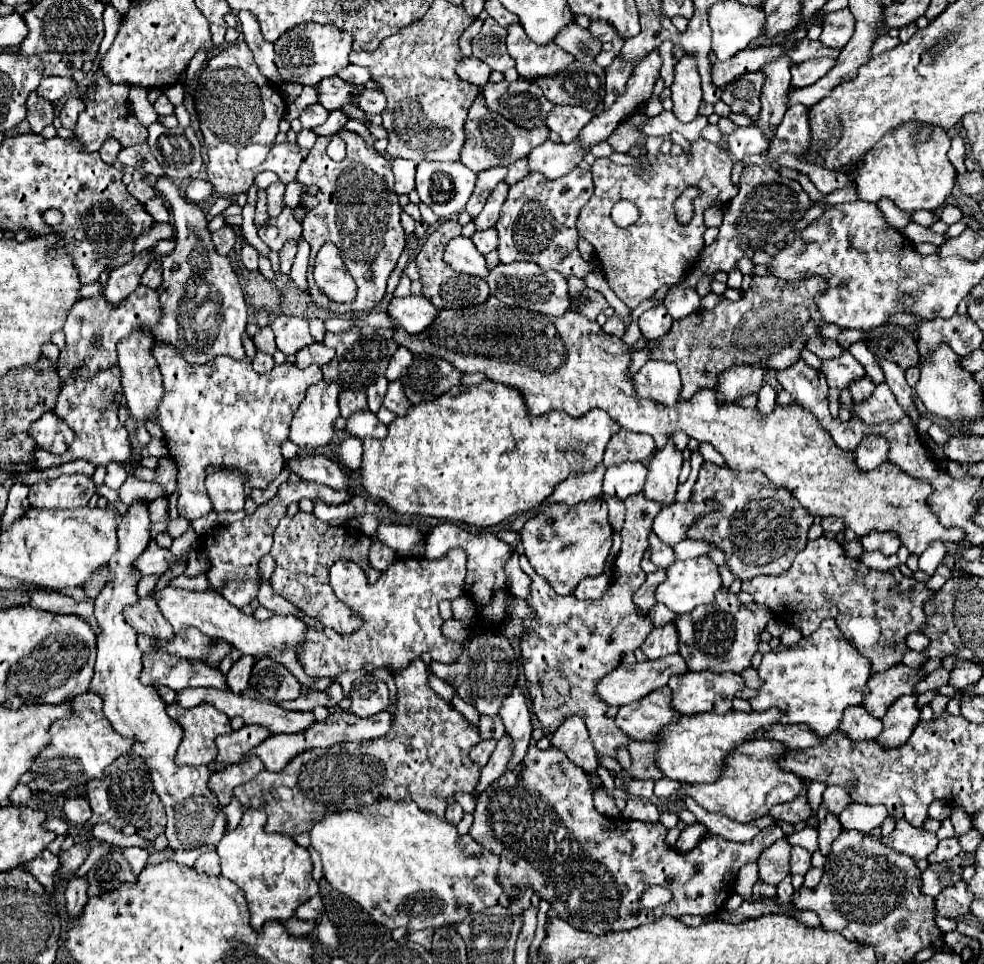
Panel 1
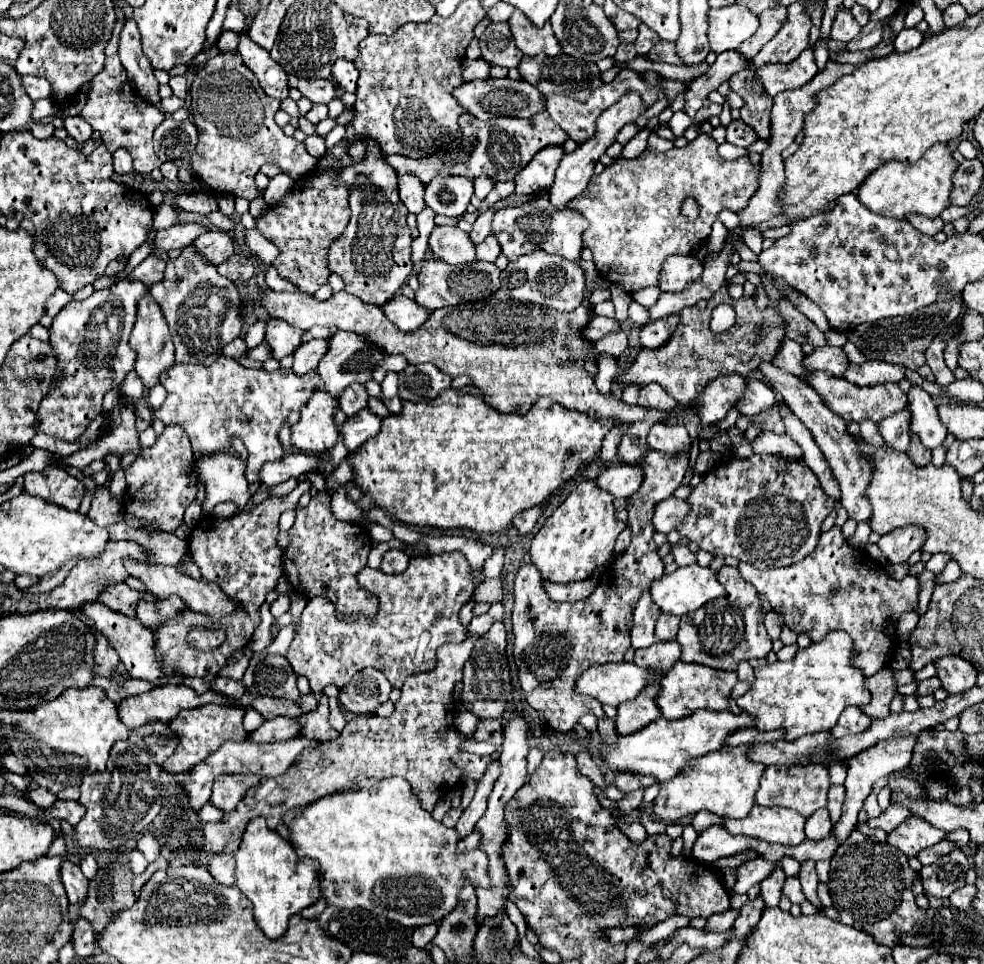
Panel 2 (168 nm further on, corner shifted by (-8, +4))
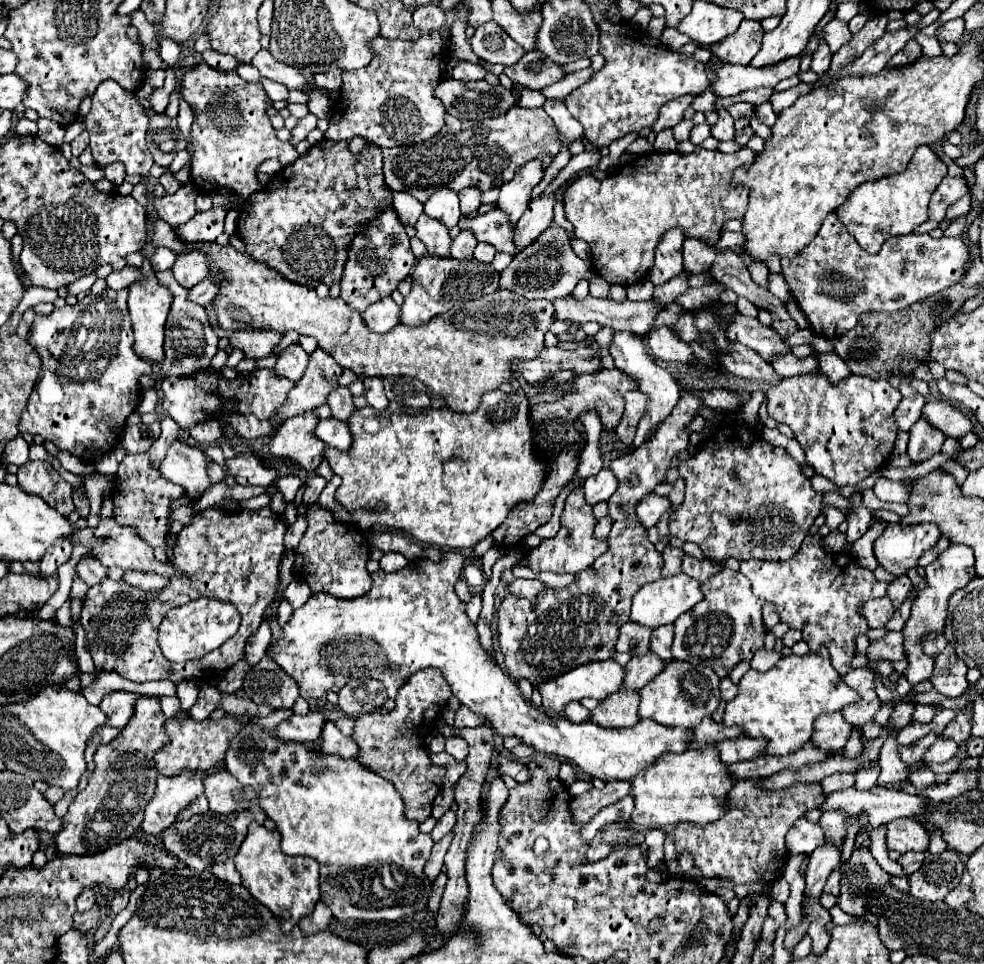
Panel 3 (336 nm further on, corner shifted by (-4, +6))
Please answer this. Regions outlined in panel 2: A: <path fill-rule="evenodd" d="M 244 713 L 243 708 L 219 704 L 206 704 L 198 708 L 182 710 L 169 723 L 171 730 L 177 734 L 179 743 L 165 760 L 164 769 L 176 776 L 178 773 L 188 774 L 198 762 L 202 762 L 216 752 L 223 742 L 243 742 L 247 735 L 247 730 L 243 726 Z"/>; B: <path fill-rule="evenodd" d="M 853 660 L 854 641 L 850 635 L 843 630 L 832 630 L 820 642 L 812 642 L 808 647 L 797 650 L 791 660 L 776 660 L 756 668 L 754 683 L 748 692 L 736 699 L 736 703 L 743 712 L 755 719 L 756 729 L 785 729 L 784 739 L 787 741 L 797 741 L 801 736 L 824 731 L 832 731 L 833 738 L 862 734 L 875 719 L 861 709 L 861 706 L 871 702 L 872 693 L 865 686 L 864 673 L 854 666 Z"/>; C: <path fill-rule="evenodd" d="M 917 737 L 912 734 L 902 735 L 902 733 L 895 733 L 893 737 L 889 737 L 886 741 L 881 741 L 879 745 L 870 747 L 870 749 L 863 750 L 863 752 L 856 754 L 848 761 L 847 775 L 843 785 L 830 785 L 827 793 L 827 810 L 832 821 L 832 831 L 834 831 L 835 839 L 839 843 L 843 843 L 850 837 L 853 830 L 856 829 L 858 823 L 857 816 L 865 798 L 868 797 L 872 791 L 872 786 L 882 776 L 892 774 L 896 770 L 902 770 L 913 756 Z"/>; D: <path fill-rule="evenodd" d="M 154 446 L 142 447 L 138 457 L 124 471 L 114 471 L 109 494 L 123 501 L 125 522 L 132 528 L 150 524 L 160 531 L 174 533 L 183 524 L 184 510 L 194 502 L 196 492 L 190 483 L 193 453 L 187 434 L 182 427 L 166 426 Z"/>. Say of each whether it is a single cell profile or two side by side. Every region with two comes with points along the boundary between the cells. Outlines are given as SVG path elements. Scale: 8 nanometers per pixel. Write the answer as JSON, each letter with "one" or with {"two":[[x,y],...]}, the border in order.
{"A":"one","B":{"two":[[860,707],[854,705],[847,706],[841,712],[831,730]]},"C":{"two":[[843,784],[844,799],[838,815],[838,821],[833,825]]},"D":{"two":[[124,471],[126,489],[122,499]]}}

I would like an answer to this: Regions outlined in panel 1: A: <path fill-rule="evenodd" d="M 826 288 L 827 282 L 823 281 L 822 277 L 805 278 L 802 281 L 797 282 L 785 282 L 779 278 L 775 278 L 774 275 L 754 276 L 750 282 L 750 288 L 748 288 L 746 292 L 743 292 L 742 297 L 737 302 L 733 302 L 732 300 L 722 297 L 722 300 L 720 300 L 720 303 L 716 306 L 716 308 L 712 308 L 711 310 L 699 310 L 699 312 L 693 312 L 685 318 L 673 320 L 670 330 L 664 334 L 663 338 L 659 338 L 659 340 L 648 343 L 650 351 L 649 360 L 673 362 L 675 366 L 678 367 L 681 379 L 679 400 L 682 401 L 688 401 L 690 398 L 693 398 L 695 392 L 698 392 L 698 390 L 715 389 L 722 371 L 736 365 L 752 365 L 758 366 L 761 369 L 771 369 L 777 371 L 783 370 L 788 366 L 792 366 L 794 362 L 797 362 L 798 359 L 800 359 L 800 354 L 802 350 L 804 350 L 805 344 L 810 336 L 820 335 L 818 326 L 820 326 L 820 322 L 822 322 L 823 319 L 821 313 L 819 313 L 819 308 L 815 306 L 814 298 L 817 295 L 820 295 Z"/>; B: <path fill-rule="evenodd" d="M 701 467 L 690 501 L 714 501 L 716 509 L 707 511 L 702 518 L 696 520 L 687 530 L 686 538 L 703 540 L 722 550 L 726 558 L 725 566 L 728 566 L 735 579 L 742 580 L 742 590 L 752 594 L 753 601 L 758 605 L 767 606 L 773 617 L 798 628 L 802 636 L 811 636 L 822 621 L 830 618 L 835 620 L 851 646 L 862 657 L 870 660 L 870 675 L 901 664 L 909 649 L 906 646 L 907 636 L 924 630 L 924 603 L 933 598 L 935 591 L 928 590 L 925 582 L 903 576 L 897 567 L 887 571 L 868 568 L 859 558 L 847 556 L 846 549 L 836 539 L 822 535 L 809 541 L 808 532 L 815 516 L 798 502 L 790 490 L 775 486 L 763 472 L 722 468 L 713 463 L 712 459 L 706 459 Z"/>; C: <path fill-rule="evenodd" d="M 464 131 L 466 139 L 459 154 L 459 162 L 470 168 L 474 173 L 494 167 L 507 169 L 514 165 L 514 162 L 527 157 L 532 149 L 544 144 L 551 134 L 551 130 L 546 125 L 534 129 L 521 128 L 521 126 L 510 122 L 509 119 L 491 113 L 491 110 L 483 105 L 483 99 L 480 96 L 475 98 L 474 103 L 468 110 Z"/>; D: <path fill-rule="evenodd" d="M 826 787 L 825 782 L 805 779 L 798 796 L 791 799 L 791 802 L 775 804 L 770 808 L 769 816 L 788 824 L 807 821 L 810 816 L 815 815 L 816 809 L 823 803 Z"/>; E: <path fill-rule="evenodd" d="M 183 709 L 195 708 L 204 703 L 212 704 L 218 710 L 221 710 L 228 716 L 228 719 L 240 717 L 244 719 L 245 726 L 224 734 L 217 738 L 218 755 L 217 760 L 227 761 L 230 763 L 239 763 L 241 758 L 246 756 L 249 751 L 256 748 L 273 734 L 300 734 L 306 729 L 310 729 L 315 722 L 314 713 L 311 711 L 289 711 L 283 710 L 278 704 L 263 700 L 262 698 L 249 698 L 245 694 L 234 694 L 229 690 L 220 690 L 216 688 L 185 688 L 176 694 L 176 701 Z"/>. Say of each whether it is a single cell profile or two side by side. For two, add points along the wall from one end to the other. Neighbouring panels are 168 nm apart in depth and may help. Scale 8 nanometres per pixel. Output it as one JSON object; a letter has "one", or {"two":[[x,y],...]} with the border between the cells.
{"A":"one","B":{"two":[[809,541],[796,555],[792,564],[784,573],[778,575],[759,574],[742,581]]},"C":"one","D":{"two":[[811,781],[808,784],[806,794],[808,803],[815,810]]},"E":{"two":[[245,725],[253,723],[265,725],[273,733]]}}

